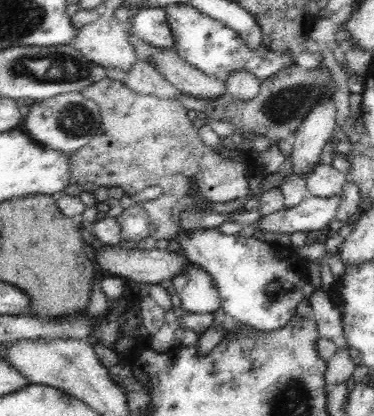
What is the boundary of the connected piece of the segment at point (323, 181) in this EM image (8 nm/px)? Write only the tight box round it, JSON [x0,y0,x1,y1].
[306,163,346,198]

